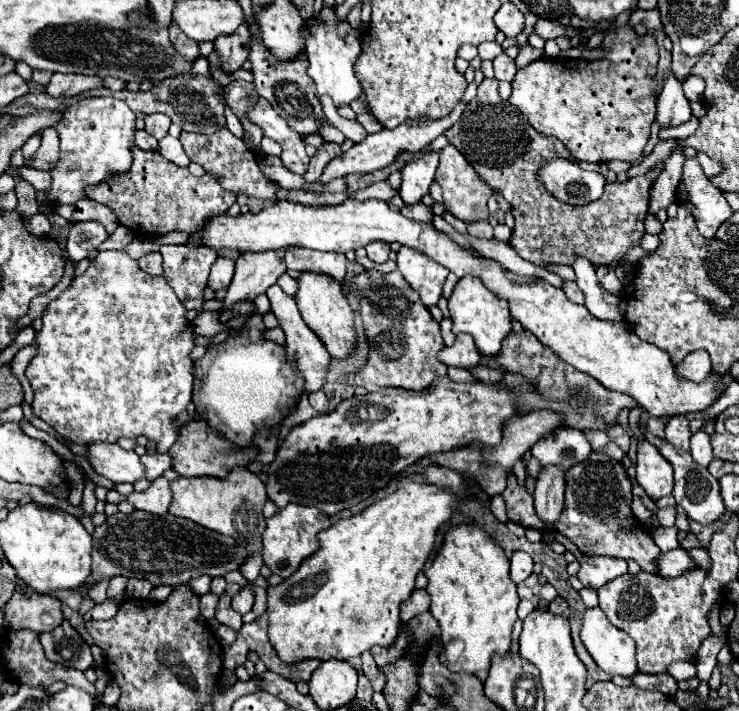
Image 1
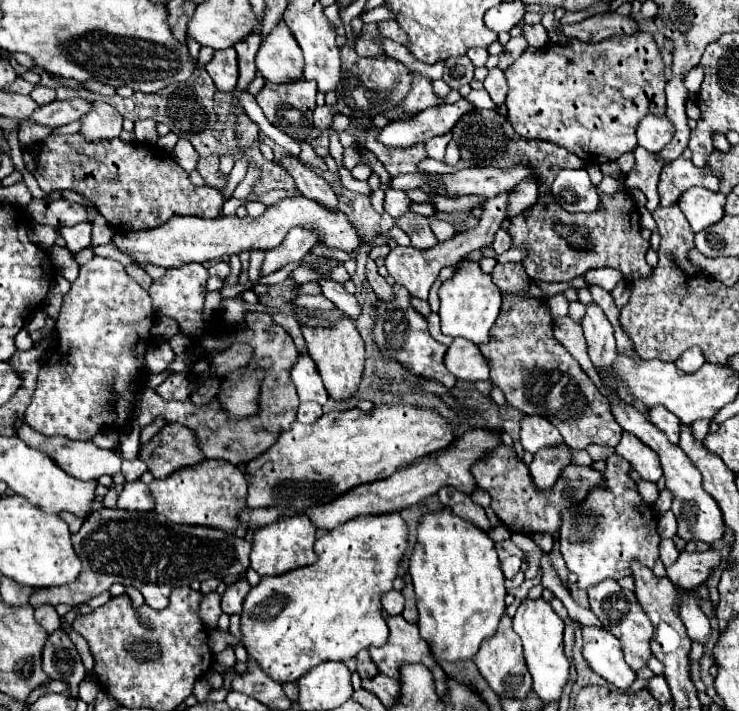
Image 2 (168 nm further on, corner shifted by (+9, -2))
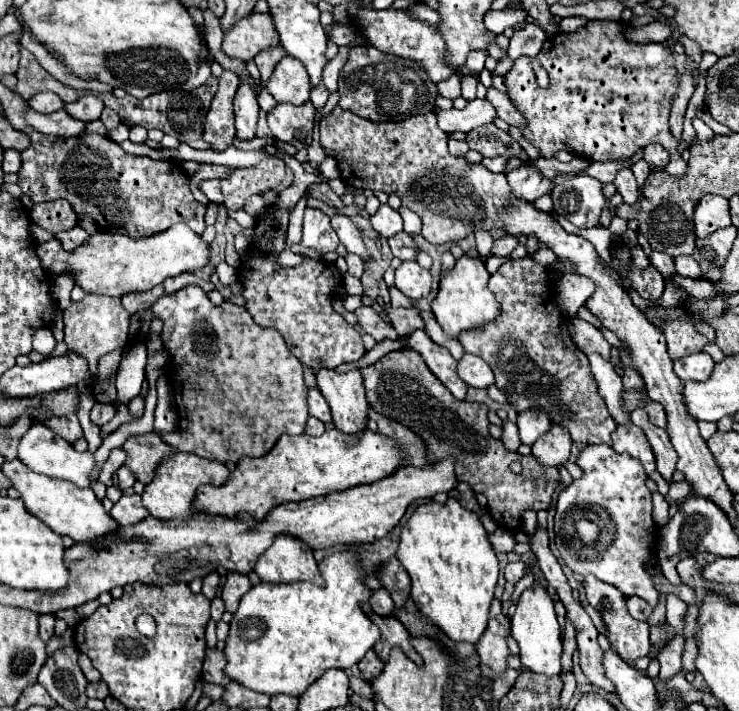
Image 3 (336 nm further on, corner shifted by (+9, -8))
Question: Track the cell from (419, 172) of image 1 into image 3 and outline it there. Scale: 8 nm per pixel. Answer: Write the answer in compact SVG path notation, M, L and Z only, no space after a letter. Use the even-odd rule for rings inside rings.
M381 204L377 214L373 214L369 220L371 220L373 230L383 238L391 238L403 230L403 220L401 220L399 212L389 208L387 204Z

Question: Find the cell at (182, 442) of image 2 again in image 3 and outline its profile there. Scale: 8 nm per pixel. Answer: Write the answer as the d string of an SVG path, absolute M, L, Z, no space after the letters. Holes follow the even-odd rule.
M157 432L129 436L121 446L127 452L125 466L137 476L139 482L149 484L157 464L171 452L171 448L159 438Z

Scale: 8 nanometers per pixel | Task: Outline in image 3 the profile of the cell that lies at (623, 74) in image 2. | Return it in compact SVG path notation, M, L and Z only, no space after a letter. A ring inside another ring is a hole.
M593 20L593 22L587 22L583 28L575 30L575 32L557 32L553 36L549 36L541 48L541 52L537 54L537 60L539 64L547 70L549 74L549 86L547 88L541 88L537 84L537 78L535 78L535 72L531 68L531 58L529 56L521 56L515 60L511 72L505 76L507 78L507 92L509 92L509 98L515 102L515 108L527 118L527 128L523 130L523 136L539 148L541 156L543 158L553 158L555 152L559 150L569 150L573 152L575 156L579 158L585 158L589 162L609 162L609 160L629 160L637 150L641 150L641 146L647 146L647 144L661 144L667 152L669 152L670 162L665 167L665 170L671 176L677 176L681 178L685 174L685 168L687 168L687 162L681 158L681 154L677 152L677 146L679 146L679 140L675 140L671 136L671 130L669 130L669 110L671 110L671 104L673 104L673 98L675 98L675 92L677 92L677 86L679 86L679 76L677 76L677 70L675 70L675 60L673 60L673 54L669 50L667 44L631 44L631 40L623 40L623 32L619 32L619 28L627 28L629 24L625 22L611 22L611 20Z

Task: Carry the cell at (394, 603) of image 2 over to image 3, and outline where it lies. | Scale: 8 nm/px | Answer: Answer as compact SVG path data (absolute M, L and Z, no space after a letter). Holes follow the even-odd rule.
M379 588L379 590L371 592L369 604L371 604L373 612L379 614L379 616L389 616L391 610L393 610L393 600L391 600L391 596L389 596L389 592L385 588Z

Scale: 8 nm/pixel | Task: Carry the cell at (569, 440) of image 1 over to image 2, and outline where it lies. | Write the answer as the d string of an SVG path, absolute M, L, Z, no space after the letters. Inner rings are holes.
M525 416L521 420L521 444L527 452L537 454L541 448L559 446L563 438L559 430L543 416Z

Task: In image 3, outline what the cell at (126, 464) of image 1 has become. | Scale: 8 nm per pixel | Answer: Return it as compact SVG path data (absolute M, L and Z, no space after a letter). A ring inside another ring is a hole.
M33 424L19 442L19 456L17 456L29 470L37 474L45 474L49 478L63 478L73 482L79 488L89 488L89 472L93 470L93 454L91 452L77 452L69 442L65 442L61 436L55 436L53 430L49 430L43 424Z

